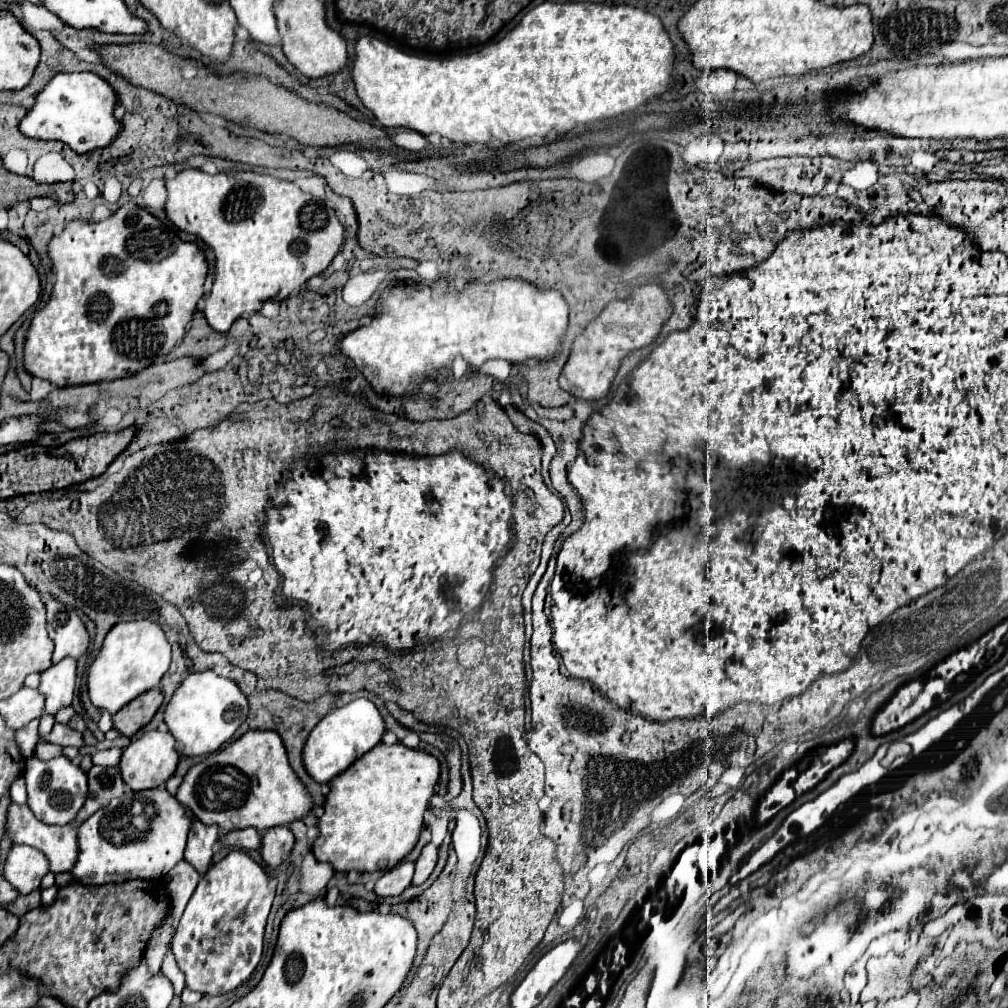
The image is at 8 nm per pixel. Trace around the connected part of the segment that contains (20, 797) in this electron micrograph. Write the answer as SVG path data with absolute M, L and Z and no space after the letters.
M22 777L12 783L12 787L10 787L10 799L16 805L24 805L26 803L26 785L24 785Z

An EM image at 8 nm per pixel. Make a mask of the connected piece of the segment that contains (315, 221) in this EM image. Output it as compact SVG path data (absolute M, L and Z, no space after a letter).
M184 169L166 179L166 191L166 217L180 231L200 237L216 255L214 287L202 313L220 333L226 333L238 317L260 311L264 301L296 295L310 277L332 263L344 241L334 209L292 181L250 171L230 177Z

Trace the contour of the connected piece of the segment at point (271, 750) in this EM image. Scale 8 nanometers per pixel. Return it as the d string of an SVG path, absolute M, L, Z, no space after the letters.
M248 731L220 753L208 755L186 773L176 799L204 825L218 825L226 833L246 827L266 833L272 827L304 819L314 805L306 785L288 763L280 735L272 731Z

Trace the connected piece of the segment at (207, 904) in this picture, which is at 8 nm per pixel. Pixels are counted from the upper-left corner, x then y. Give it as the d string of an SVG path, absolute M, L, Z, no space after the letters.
M230 851L208 869L190 897L172 939L172 953L186 975L186 987L204 995L224 995L252 975L262 957L264 927L274 893L276 881L244 851Z

